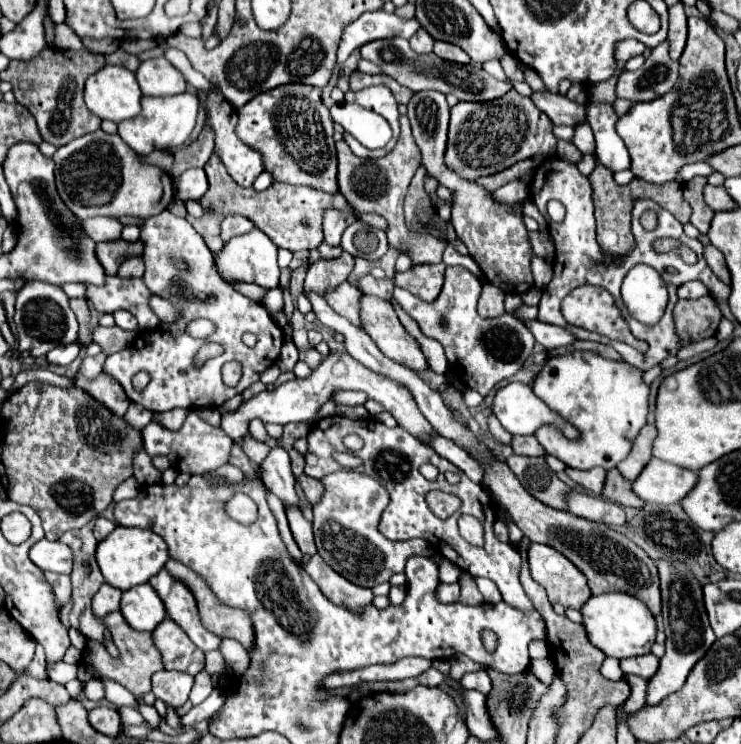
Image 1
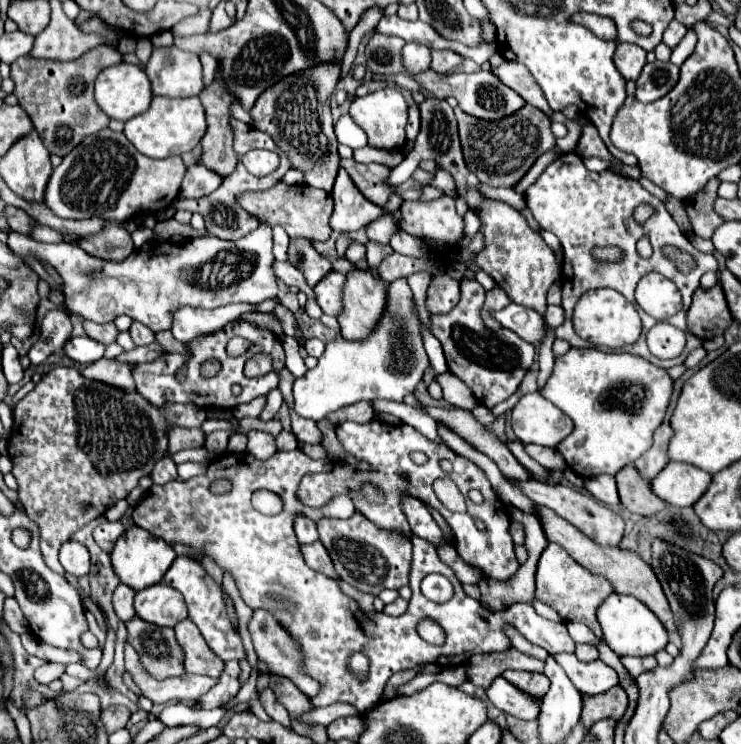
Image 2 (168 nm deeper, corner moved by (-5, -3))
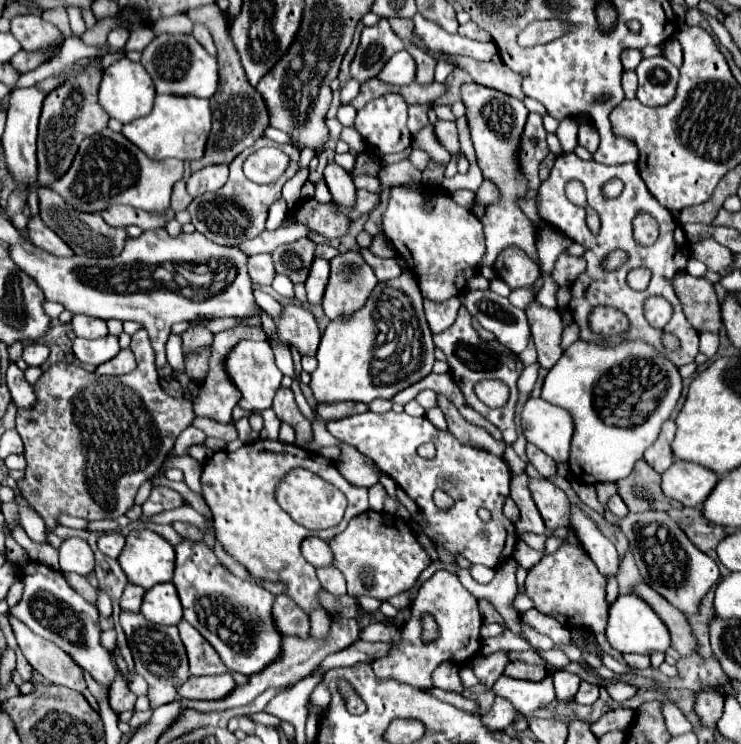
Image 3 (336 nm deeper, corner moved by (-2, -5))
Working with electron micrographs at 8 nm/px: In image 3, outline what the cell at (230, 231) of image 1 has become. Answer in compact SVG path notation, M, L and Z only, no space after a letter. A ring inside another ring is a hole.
M267 137L258 139L254 146L250 150L244 150L240 156L236 156L230 164L230 178L228 182L216 190L216 192L208 192L200 198L194 198L188 206L188 212L192 216L192 224L196 226L196 230L200 230L206 238L214 240L216 244L222 244L222 246L238 246L242 240L250 240L250 238L256 238L258 234L262 234L266 230L266 218L268 218L268 208L280 198L280 192L282 192L282 186L286 180L290 180L298 170L300 170L300 150L296 146L282 146L282 144L276 144ZM276 146L280 150L286 152L290 156L290 168L286 170L286 174L276 182L276 184L254 184L250 182L244 172L242 172L242 162L248 158L250 152L258 150L263 147Z

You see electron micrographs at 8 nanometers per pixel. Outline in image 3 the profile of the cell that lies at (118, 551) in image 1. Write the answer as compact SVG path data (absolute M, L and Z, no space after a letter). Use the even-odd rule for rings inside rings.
M132 530L118 558L128 580L142 588L170 582L174 574L174 546L152 530Z

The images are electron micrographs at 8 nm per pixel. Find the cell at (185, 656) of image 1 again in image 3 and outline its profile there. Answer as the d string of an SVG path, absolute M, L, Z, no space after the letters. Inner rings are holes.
M180 620L178 630L180 630L180 638L182 638L182 642L184 642L186 650L188 650L190 672L194 676L228 672L228 668L220 660L218 652L210 646L208 640L204 640L204 636L194 626L190 626L186 620Z

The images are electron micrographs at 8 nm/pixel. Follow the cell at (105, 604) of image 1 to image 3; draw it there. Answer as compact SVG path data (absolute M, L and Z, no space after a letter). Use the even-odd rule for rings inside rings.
M128 584L124 594L122 594L122 600L120 600L120 606L122 610L130 610L130 612L140 612L140 604L142 604L142 598L144 598L144 588L136 586L136 584Z

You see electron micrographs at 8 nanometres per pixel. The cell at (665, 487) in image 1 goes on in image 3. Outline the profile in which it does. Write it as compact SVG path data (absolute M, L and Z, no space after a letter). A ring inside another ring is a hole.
M676 460L662 474L662 488L666 496L680 500L684 506L702 506L712 488L718 482L718 474L686 460Z

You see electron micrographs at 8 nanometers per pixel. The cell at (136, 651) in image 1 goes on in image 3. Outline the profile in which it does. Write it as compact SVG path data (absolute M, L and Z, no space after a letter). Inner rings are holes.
M122 610L120 624L122 624L122 628L128 636L128 644L130 644L132 656L134 656L134 664L136 664L136 672L150 686L150 690L148 690L150 708L156 709L162 704L174 702L180 684L184 684L190 678L188 658L184 654L184 644L178 636L178 628L176 626L152 624L142 614L134 614L134 612L128 612L128 610ZM168 654L170 654L170 660L168 660ZM184 666L186 666L186 680L184 680Z

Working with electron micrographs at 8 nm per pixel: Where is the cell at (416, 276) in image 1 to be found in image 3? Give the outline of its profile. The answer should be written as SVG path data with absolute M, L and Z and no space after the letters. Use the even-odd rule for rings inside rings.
M452 298L446 304L432 304L426 300L424 310L426 310L426 318L428 318L432 332L438 334L438 332L444 332L446 328L450 328L454 324L458 310L460 310L460 300Z

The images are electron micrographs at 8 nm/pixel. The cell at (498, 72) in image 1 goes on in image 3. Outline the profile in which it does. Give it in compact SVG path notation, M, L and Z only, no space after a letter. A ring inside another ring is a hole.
M439 61L434 74L434 80L439 83L443 83L444 80L451 74L451 72L455 69L458 69L458 66L455 64Z

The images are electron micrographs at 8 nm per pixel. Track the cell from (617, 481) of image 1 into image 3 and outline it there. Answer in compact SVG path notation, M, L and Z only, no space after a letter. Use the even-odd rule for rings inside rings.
M644 460L636 462L630 476L616 482L618 494L630 512L646 512L646 510L672 510L680 508L678 500L668 498L660 488L660 474L648 466Z

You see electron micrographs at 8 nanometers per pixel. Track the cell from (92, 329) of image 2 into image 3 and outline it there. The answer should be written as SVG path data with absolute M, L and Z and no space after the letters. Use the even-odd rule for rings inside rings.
M76 314L74 316L74 334L78 338L100 338L100 336L108 334L108 328L106 328L106 322L100 318Z

